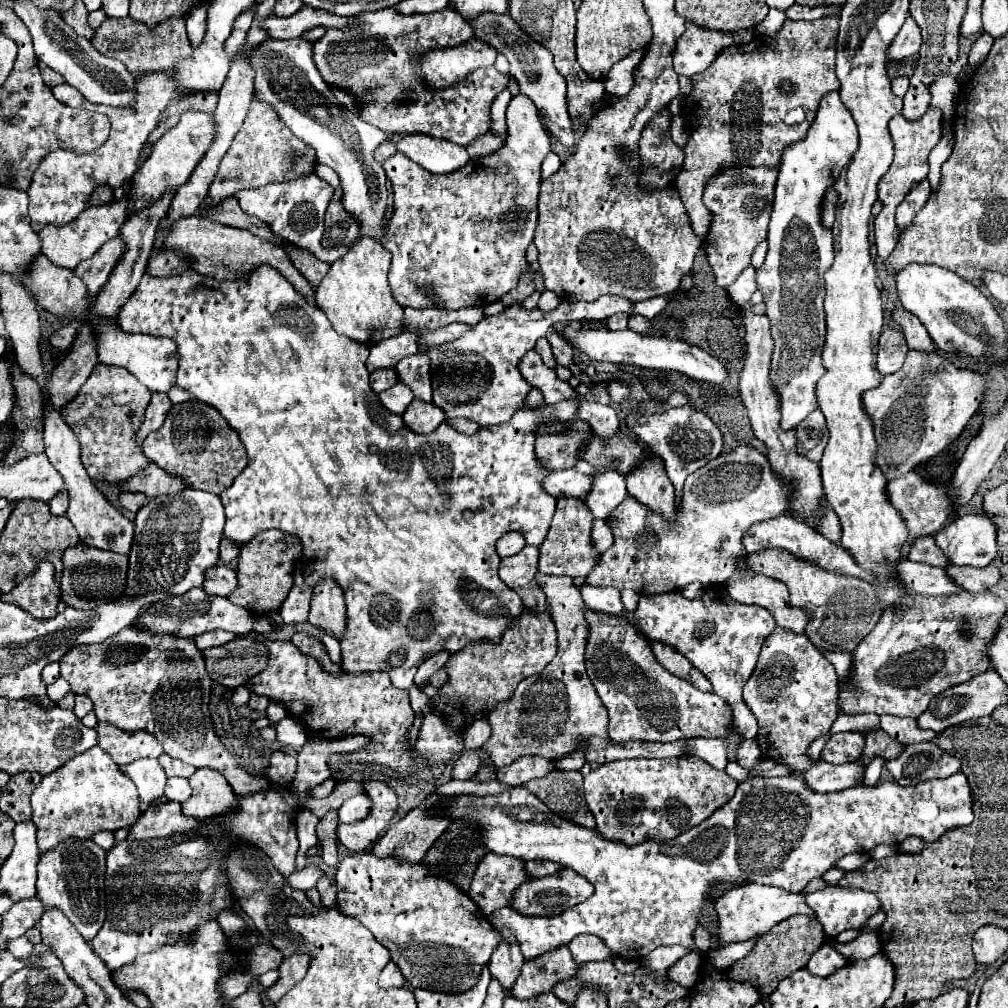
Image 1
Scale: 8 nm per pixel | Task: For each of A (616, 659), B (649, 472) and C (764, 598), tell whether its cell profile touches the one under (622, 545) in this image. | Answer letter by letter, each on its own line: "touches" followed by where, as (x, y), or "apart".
A: apart
B: touches (655, 512)
C: touches (735, 570)

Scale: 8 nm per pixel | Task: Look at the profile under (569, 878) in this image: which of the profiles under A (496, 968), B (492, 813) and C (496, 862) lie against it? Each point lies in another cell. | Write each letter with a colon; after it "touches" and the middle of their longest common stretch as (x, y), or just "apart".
A: apart
B: touches (568, 907)
C: touches (516, 889)

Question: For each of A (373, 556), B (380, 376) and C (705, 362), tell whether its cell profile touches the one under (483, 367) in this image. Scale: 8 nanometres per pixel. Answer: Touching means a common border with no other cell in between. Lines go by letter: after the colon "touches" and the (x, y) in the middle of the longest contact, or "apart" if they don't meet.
A: touches (501, 422)
B: touches (382, 368)
C: touches (562, 323)

